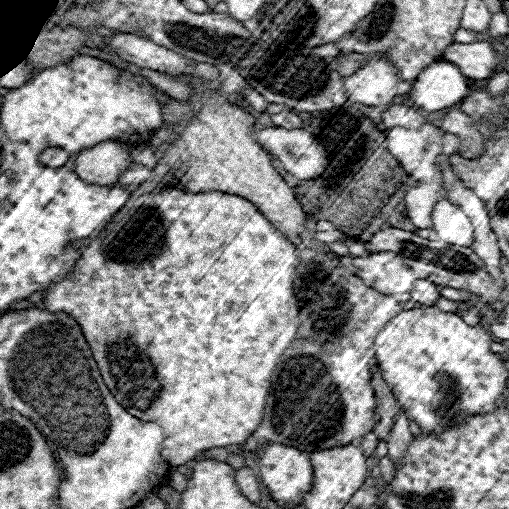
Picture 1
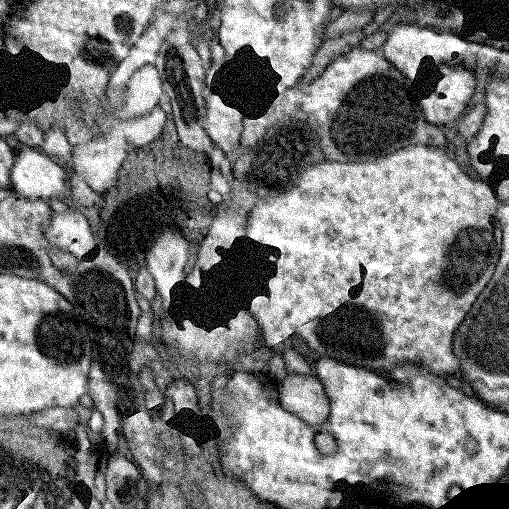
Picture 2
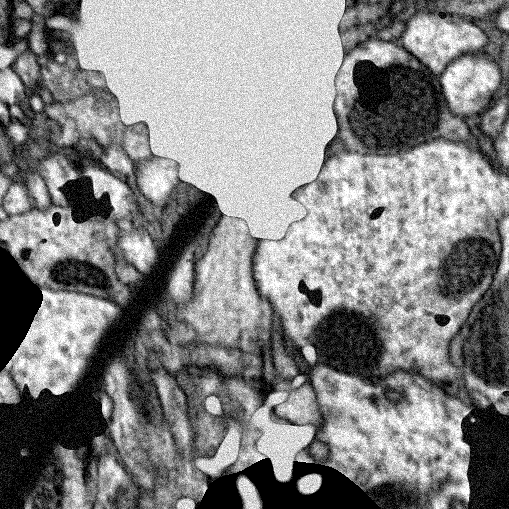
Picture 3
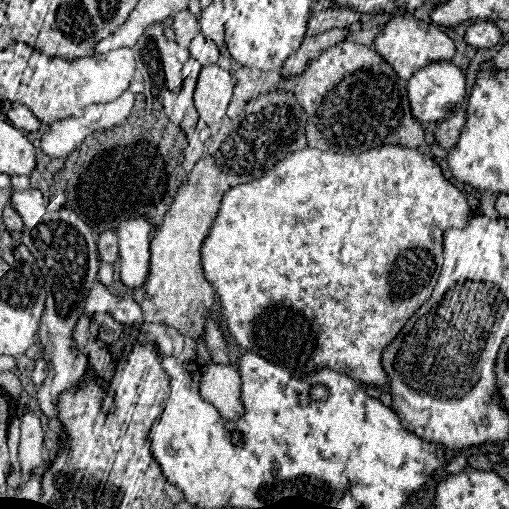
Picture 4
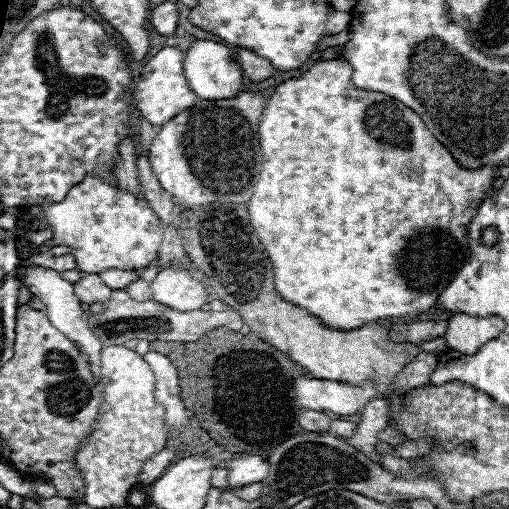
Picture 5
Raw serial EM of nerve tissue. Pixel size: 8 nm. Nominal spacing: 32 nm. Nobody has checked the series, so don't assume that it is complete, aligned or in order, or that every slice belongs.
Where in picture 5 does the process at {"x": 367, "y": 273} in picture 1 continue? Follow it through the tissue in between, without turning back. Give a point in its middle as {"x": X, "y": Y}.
{"x": 175, "y": 287}

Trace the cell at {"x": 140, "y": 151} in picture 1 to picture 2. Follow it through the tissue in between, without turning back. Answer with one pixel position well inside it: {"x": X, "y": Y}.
{"x": 276, "y": 368}

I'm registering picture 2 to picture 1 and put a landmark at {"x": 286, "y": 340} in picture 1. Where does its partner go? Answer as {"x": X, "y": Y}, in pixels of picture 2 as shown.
{"x": 331, "y": 166}

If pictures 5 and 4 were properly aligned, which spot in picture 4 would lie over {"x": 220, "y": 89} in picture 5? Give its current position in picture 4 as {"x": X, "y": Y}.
{"x": 420, "y": 101}

